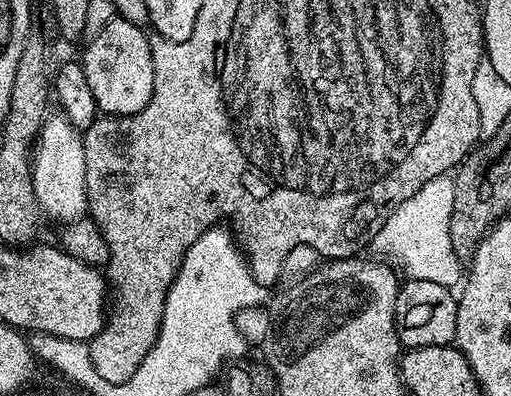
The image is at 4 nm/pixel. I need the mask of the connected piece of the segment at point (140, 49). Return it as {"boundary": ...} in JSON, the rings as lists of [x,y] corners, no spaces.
{"boundary":[[[115,17],[100,29],[98,35],[89,40],[86,52],[80,56],[80,62],[84,69],[84,77],[88,81],[88,89],[92,89],[92,97],[96,101],[99,112],[106,117],[117,117],[119,115],[135,115],[148,105],[154,88],[154,70],[152,69],[152,39],[141,27],[132,25],[132,21],[124,21]]]}

